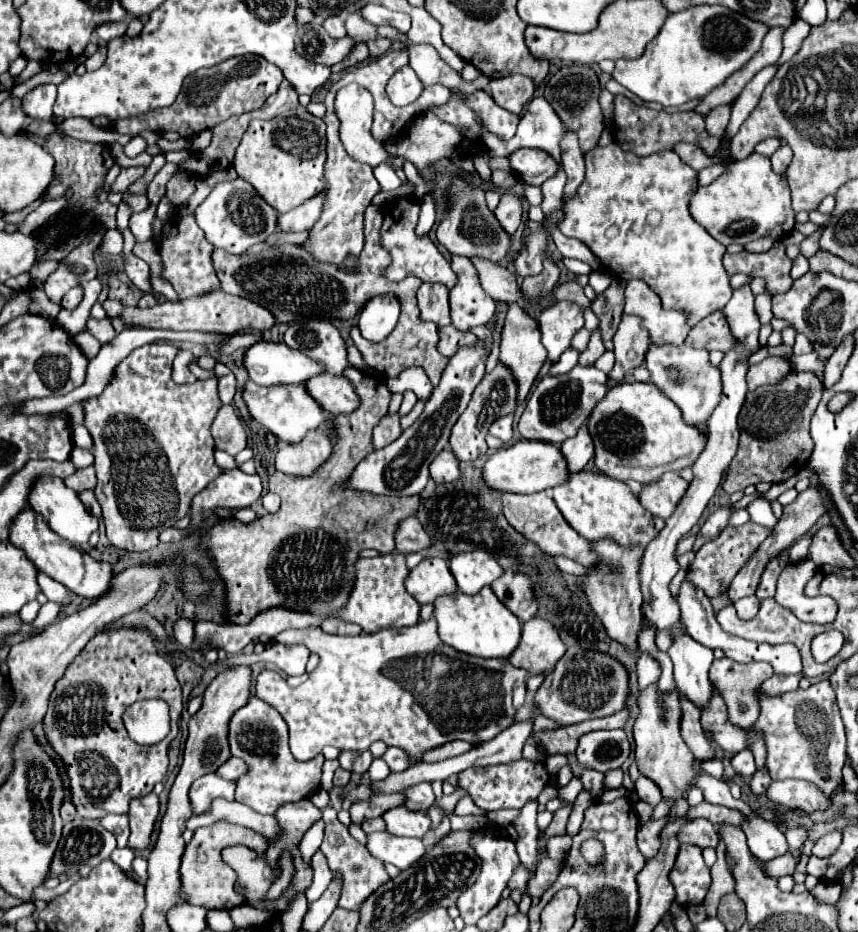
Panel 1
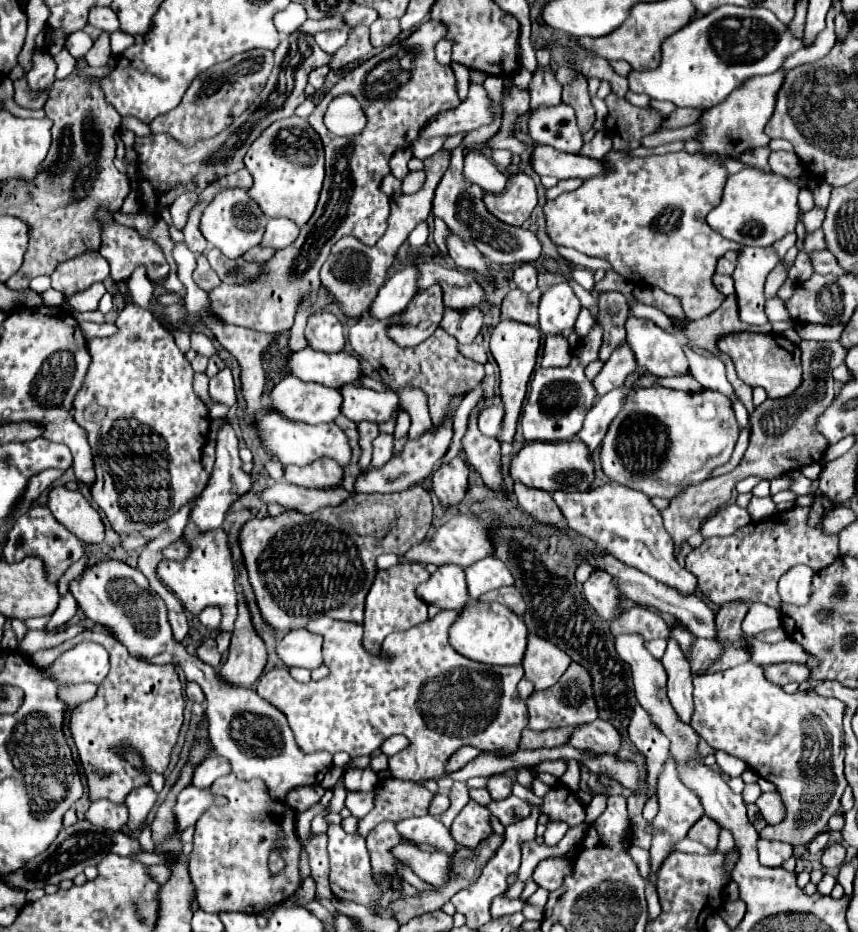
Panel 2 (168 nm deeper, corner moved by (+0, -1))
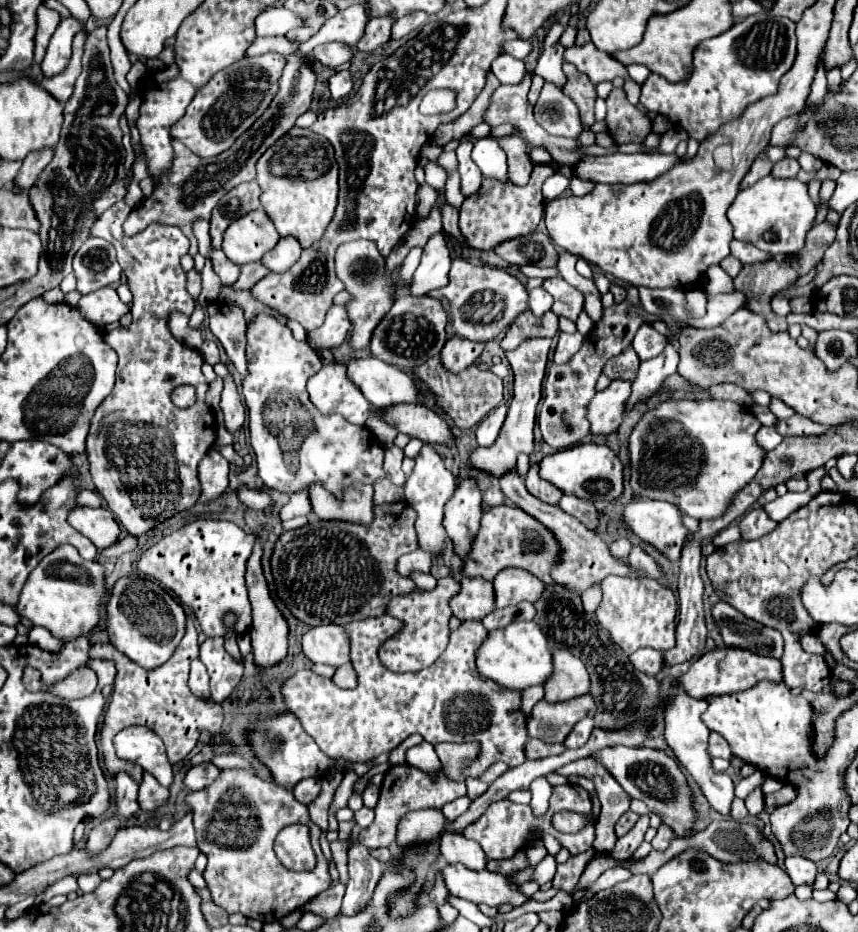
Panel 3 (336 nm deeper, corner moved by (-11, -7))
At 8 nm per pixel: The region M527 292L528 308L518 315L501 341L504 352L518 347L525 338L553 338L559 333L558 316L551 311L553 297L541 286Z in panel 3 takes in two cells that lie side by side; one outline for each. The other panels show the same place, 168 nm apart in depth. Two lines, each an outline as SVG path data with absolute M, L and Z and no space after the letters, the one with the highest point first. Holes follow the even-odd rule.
M538 286L537 289L527 292L529 296L528 308L531 313L534 313L534 316L542 317L544 313L551 310L553 297L543 287Z
M526 308L518 315L518 318L505 331L501 341L501 349L509 351L521 345L525 338L553 338L559 333L559 319L552 311L548 311L542 317L534 316L530 308Z

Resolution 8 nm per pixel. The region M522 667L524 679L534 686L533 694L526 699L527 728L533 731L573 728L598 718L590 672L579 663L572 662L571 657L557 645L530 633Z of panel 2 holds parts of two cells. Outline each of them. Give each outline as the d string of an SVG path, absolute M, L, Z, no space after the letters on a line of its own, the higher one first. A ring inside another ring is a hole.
M530 633L526 653L522 661L524 679L528 679L534 690L550 689L571 665L571 657L557 645Z
M571 662L556 685L550 689L533 690L533 694L526 699L526 706L528 710L527 728L533 731L573 728L598 718L590 672L575 662Z

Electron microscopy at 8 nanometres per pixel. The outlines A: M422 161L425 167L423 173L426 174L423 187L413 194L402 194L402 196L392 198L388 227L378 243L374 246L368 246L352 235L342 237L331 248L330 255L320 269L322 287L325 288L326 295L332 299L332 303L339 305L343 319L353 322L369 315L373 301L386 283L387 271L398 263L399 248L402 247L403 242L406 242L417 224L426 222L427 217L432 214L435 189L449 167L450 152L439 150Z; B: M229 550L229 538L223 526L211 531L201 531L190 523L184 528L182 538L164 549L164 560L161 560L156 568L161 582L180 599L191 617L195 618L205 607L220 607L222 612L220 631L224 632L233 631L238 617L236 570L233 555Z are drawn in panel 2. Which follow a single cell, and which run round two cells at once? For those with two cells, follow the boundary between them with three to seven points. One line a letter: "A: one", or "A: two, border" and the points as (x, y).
A: one
B: two, border (182, 537), (188, 547), (188, 552), (181, 559), (164, 560)

